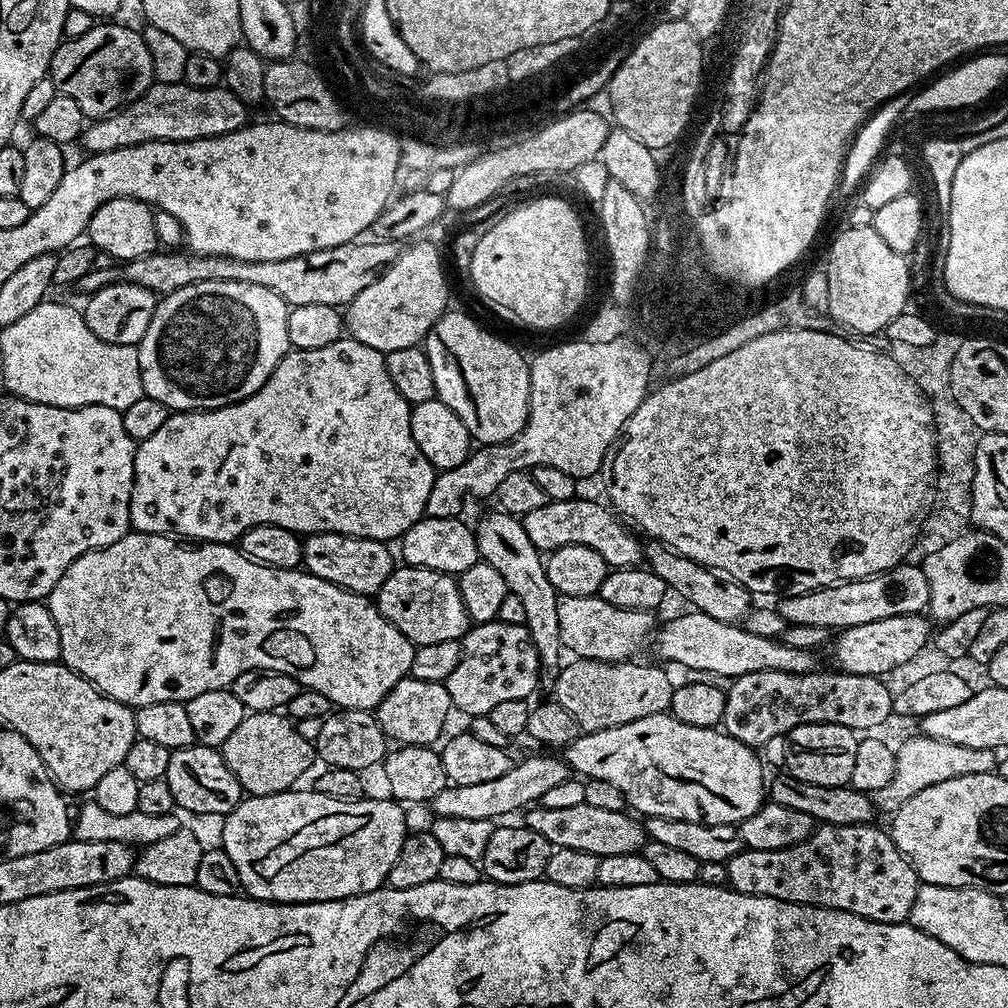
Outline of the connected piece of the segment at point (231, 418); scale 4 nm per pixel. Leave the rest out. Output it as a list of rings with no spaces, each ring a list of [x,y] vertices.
[[[351,338],[335,340],[330,342],[330,346],[318,346],[318,350],[297,348],[289,351],[288,355],[282,358],[282,362],[278,362],[267,382],[250,398],[221,408],[169,414],[166,422],[162,422],[161,428],[155,434],[150,434],[150,438],[141,440],[136,445],[134,486],[130,506],[132,528],[138,532],[157,534],[169,532],[192,542],[209,544],[232,544],[239,541],[240,535],[246,530],[263,524],[282,526],[297,534],[337,532],[385,542],[392,542],[403,536],[406,530],[410,530],[410,526],[424,519],[426,498],[430,498],[430,486],[434,486],[437,469],[433,468],[426,454],[418,450],[418,442],[414,442],[414,434],[410,434],[412,409],[406,398],[402,398],[402,394],[394,390],[394,382],[390,382],[390,374],[386,374],[384,357],[385,353],[370,346],[362,346],[362,342]]]

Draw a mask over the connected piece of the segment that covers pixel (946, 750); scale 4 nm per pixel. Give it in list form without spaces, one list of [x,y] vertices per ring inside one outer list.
[[[923,734],[915,735],[898,744],[894,778],[890,778],[890,783],[874,794],[874,803],[881,813],[895,814],[901,806],[910,802],[910,798],[914,798],[914,794],[926,790],[926,786],[946,782],[946,778],[986,774],[996,767],[998,756],[993,750],[970,750],[970,746],[954,746],[954,742],[942,742]]]

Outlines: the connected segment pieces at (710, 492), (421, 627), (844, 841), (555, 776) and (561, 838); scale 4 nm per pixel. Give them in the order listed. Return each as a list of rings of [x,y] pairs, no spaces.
[[[797,328],[762,334],[762,338],[738,346],[738,350],[718,358],[718,362],[710,362],[710,366],[702,366],[702,370],[694,370],[694,374],[677,376],[669,379],[669,384],[653,387],[625,422],[622,439],[615,449],[616,457],[615,452],[611,457],[612,481],[608,484],[611,507],[625,521],[633,520],[648,538],[734,578],[752,594],[761,592],[775,598],[797,596],[845,580],[877,576],[879,572],[889,572],[894,566],[905,563],[900,552],[908,548],[908,540],[912,540],[912,532],[916,532],[924,508],[928,508],[936,495],[936,430],[932,407],[924,405],[923,390],[907,376],[901,361],[844,339],[843,335]]]
[[[411,566],[393,567],[390,578],[386,578],[386,582],[382,582],[382,590],[376,593],[374,603],[377,610],[414,645],[450,642],[451,640],[461,641],[470,627],[464,604],[460,600],[460,585],[457,577],[446,572]]]
[[[875,823],[820,824],[813,827],[805,840],[782,850],[750,850],[744,848],[728,860],[727,887],[733,892],[762,898],[778,898],[782,902],[815,904],[817,908],[833,908],[858,914],[867,920],[883,924],[902,924],[914,906],[914,898],[921,886],[912,862],[900,853],[891,835]]]
[[[544,754],[548,756],[528,756],[525,760],[516,760],[513,763],[513,766],[510,770],[506,770],[506,774],[502,774],[499,778],[494,778],[491,782],[478,782],[474,786],[462,786],[461,784],[452,784],[447,788],[443,788],[442,791],[437,794],[430,802],[430,808],[433,808],[433,813],[436,816],[441,816],[442,818],[486,818],[487,820],[491,820],[493,822],[499,821],[499,816],[508,816],[511,812],[519,813],[521,810],[527,809],[529,806],[535,805],[537,802],[543,801],[544,795],[548,793],[548,791],[554,786],[562,786],[562,782],[566,782],[570,779],[570,769],[568,767],[568,763],[562,758],[559,758],[557,755],[554,754]]]
[[[585,803],[558,810],[532,806],[523,813],[522,824],[523,827],[534,830],[534,834],[542,834],[542,838],[546,838],[546,842],[550,842],[553,849],[586,850],[586,854],[601,857],[610,854],[634,854],[643,849],[646,843],[643,823],[635,815],[628,815],[632,814],[627,811],[601,810],[599,806]]]

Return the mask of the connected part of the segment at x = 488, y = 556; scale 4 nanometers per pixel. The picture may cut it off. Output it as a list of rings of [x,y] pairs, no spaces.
[[[493,510],[493,512],[486,513],[477,524],[474,524],[474,531],[480,560],[494,566],[494,570],[502,574],[509,593],[522,601],[522,607],[526,613],[523,625],[527,628],[534,650],[540,659],[538,684],[541,689],[551,690],[556,685],[556,673],[562,667],[562,659],[560,660],[562,645],[558,634],[560,596],[554,590],[554,586],[550,586],[550,578],[546,578],[545,557],[540,549],[534,546],[534,542],[530,542],[523,523],[506,512]]]

